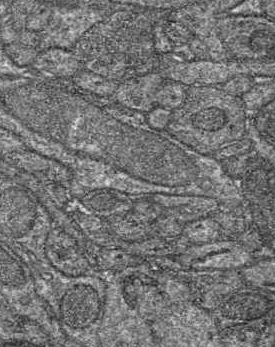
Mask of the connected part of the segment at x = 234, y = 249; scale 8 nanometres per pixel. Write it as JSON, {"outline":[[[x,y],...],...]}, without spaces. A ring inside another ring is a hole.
{"outline":[[[223,238],[200,244],[191,244],[182,254],[173,256],[185,268],[193,270],[239,270],[255,261],[238,240]]]}

